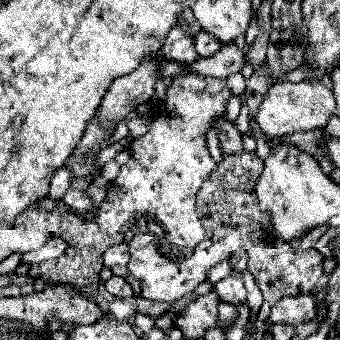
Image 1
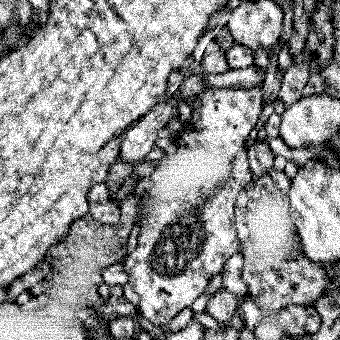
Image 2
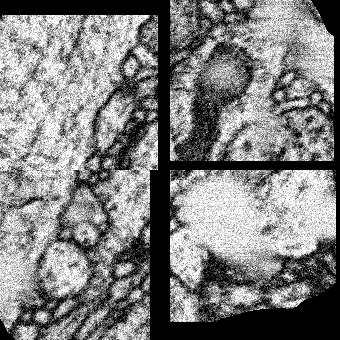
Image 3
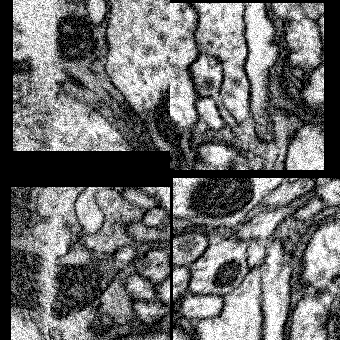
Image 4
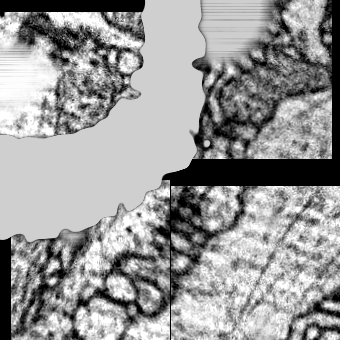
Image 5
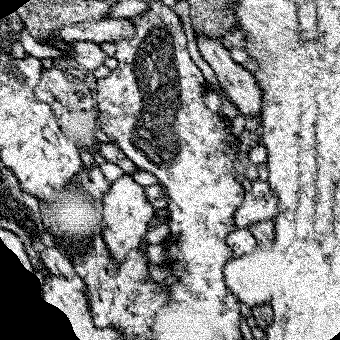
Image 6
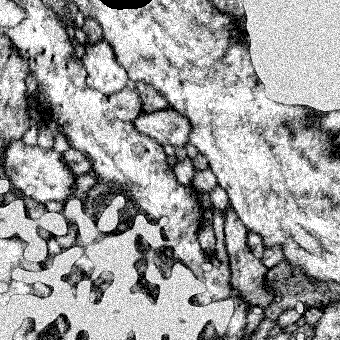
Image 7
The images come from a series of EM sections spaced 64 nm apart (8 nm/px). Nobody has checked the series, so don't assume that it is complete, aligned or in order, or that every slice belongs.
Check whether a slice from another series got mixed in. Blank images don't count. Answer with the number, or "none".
4

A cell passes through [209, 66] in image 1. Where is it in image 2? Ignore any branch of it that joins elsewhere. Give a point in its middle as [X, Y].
[250, 77]

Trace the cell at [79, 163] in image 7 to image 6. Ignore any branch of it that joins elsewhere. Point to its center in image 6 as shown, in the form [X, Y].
[156, 196]

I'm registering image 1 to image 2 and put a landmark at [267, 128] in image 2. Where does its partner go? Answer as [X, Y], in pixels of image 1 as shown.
[238, 117]

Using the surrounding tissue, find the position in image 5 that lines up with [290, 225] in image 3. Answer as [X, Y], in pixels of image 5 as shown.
[10, 121]

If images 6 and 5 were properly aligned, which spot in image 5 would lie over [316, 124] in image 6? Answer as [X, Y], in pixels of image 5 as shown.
[251, 271]

